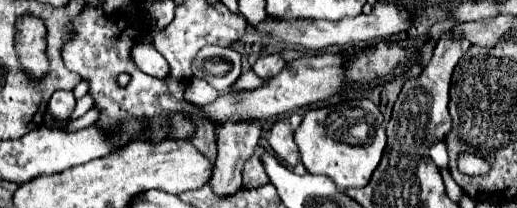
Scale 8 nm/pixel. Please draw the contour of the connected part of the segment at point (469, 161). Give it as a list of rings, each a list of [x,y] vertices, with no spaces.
[[[459,155],[459,169],[463,173],[481,175],[481,173],[489,171],[489,163],[485,159],[481,159],[479,155]]]

